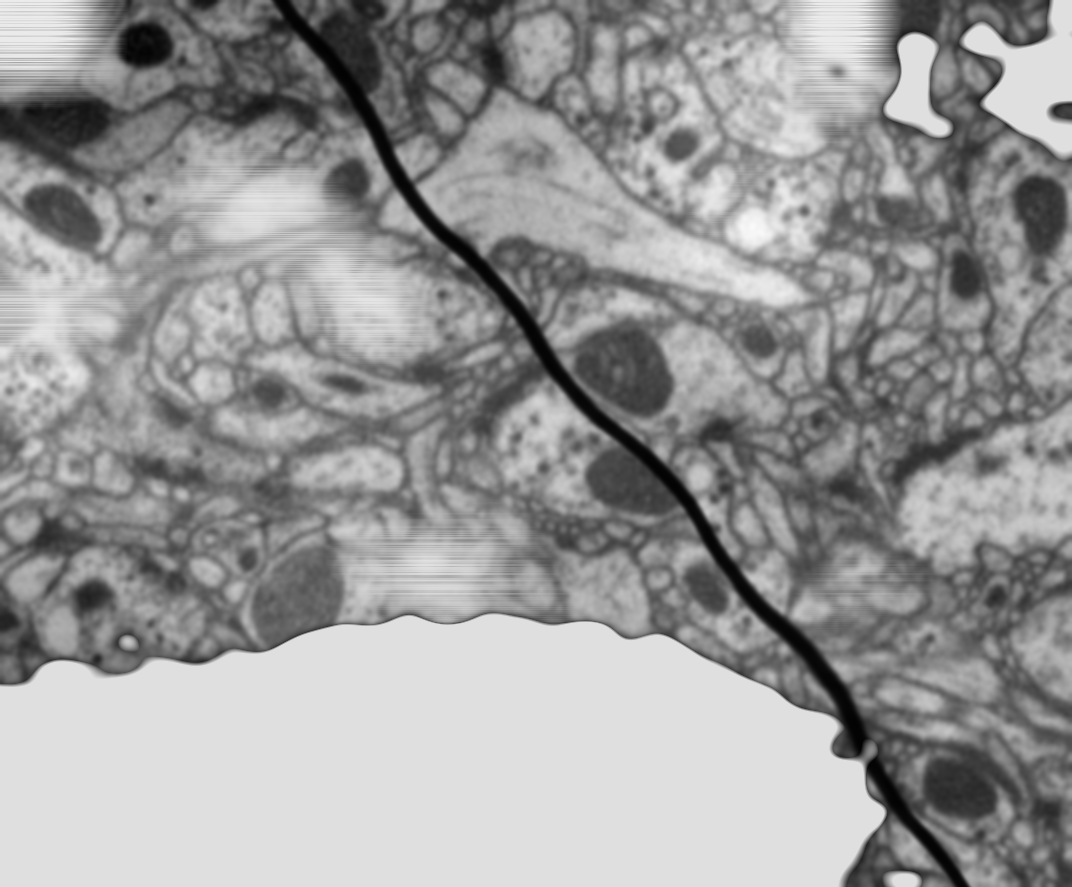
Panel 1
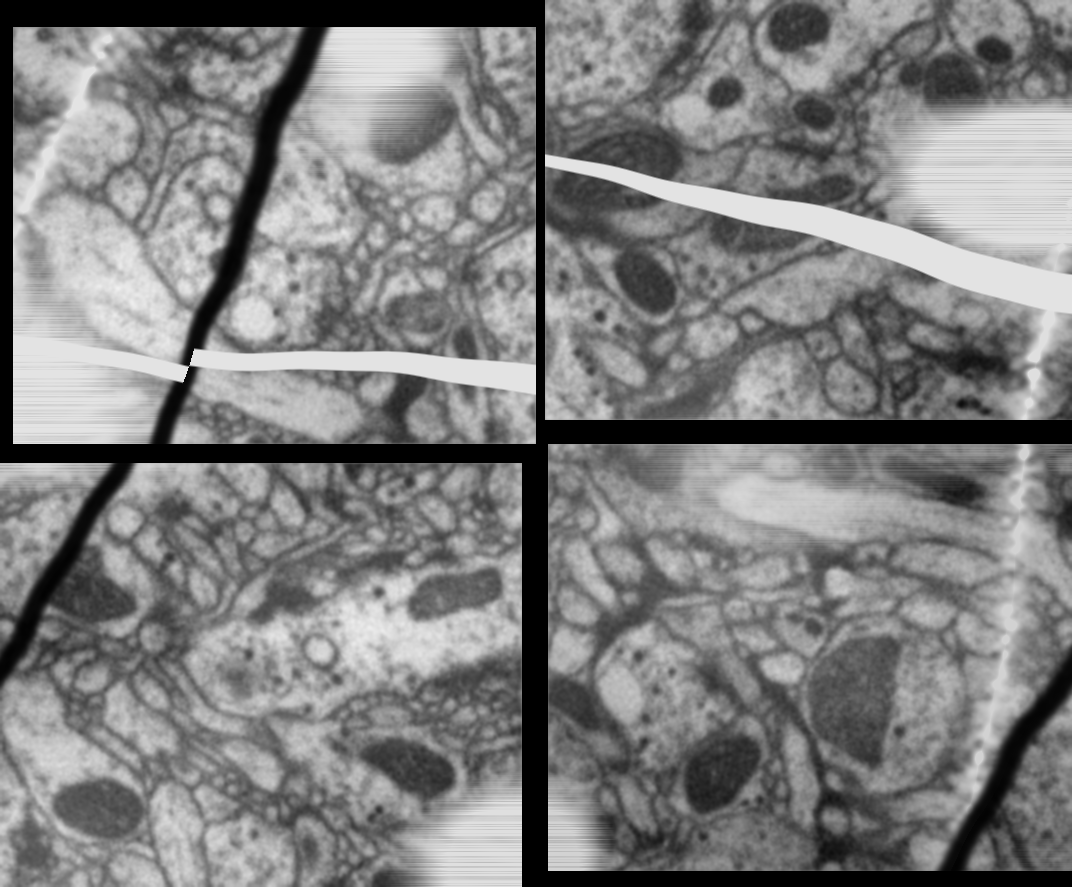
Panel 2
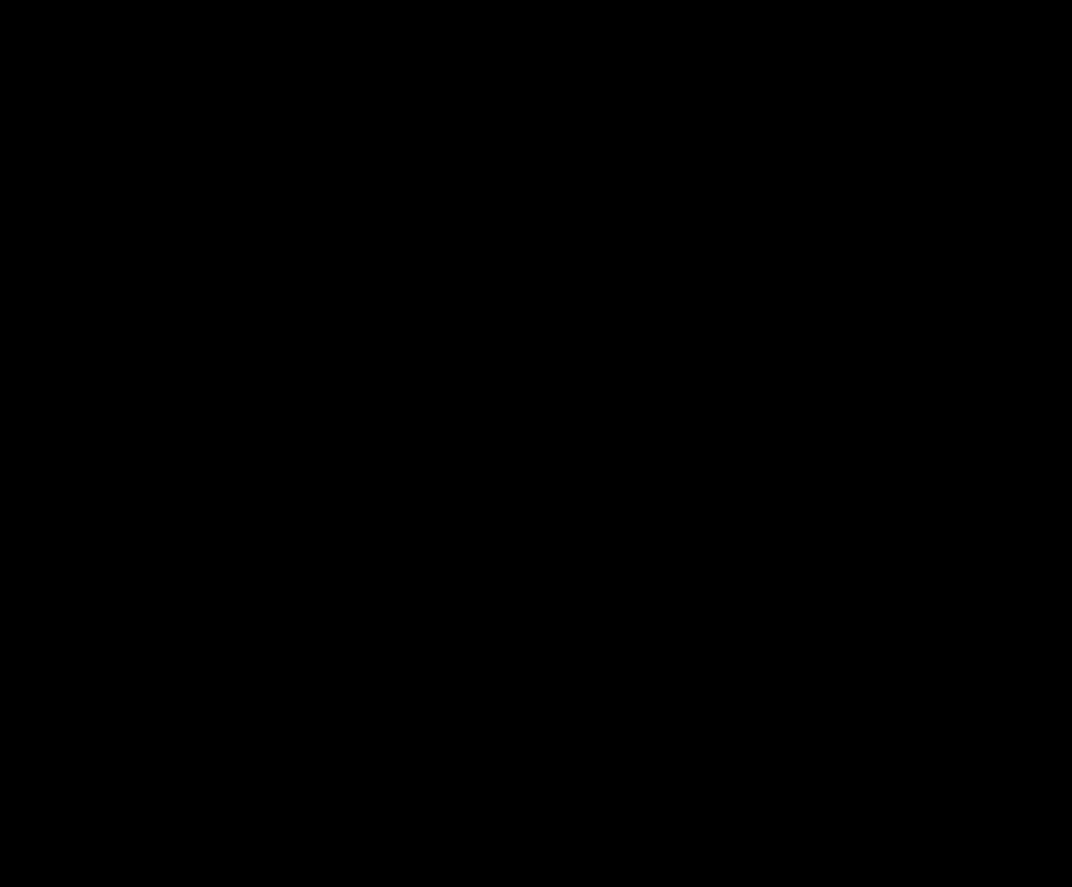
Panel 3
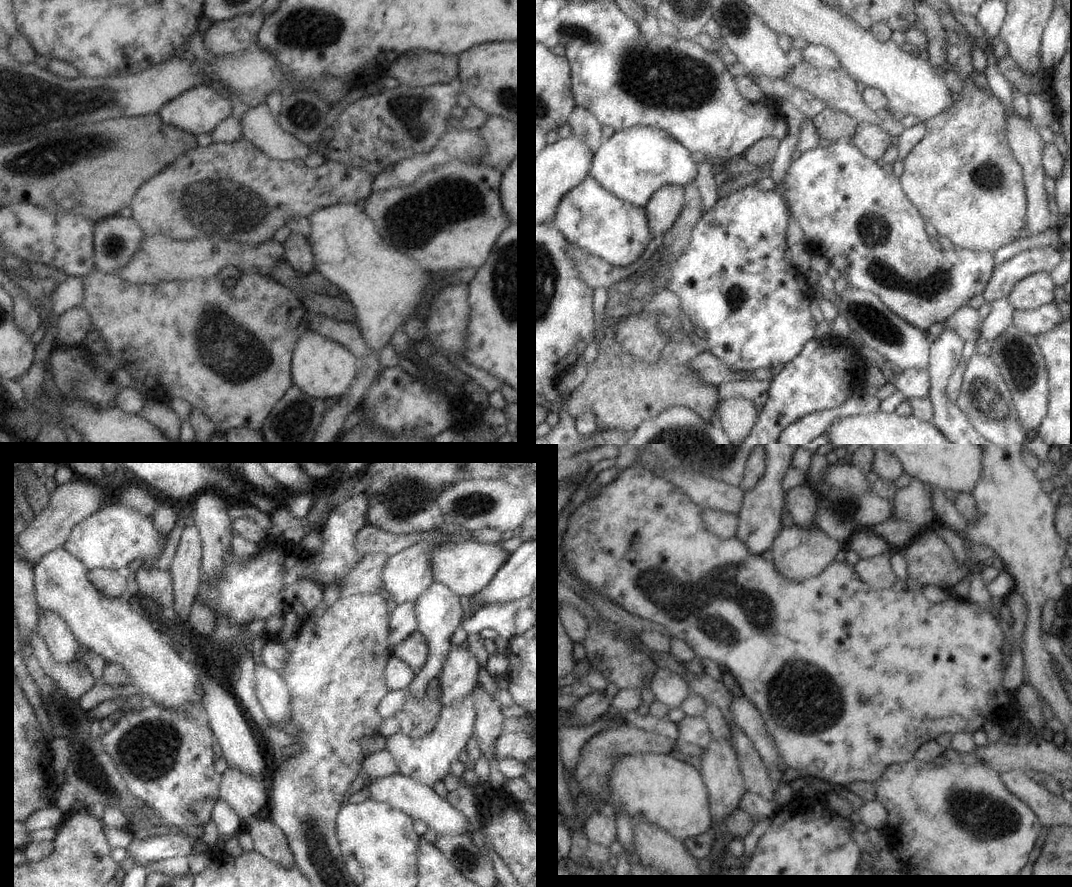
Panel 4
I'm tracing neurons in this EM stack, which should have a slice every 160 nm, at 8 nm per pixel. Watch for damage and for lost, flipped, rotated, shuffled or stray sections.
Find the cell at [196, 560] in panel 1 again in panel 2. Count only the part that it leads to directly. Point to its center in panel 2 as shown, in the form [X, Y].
[784, 668]

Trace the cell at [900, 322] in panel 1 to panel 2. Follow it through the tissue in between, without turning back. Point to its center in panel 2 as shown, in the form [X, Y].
[424, 421]

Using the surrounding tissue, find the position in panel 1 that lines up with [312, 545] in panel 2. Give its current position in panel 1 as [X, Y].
[847, 440]

